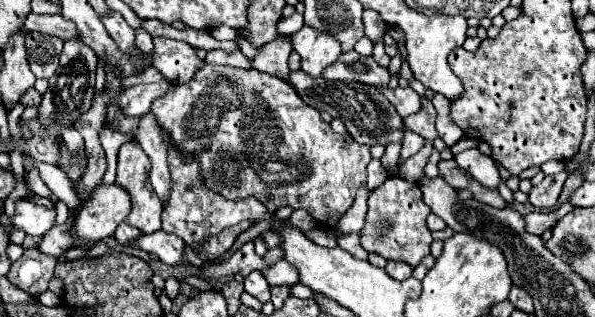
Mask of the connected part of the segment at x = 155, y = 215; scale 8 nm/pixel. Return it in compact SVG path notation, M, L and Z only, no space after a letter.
M139 143L121 145L117 163L117 185L123 187L131 197L131 213L125 221L139 231L153 233L161 229L163 203L159 201L159 197L155 197L155 191L147 181L149 171L151 161L147 161L147 155L143 153Z

